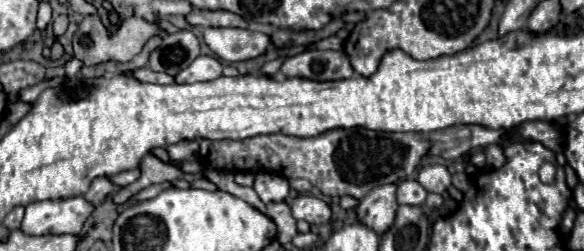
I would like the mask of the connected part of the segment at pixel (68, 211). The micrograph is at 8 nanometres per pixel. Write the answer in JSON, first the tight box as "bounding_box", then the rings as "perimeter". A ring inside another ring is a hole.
{"bounding_box":[22,197,94,235],"perimeter":[[[84,197],[36,201],[26,205],[22,231],[26,235],[80,235],[94,205]]]}

